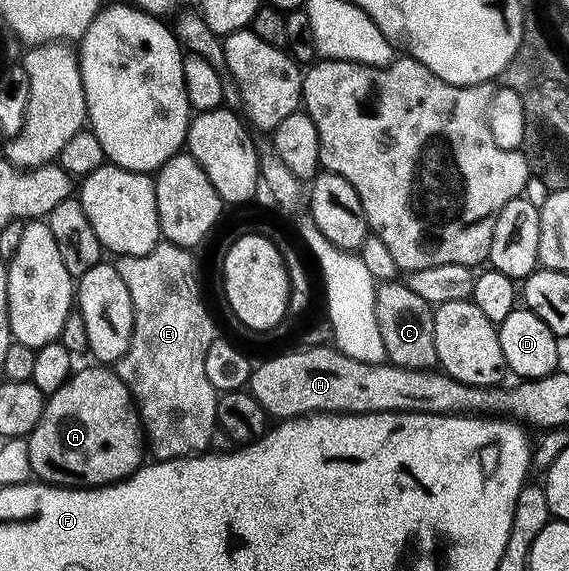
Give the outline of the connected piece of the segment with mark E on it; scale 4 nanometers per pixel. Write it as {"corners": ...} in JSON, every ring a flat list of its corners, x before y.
{"corners":[[160,241,148,253,116,259,134,310,130,344,116,370,134,398,149,454,151,451,155,460,203,454,218,427,220,393,204,373,204,353,208,353,216,331,213,317,202,304,190,255,185,247]]}

